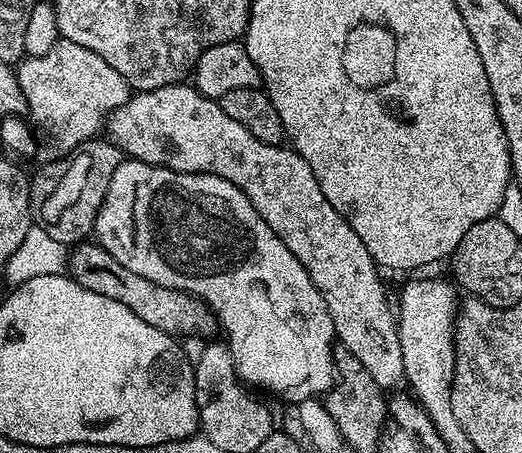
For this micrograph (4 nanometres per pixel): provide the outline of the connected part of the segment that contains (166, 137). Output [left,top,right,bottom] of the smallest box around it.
[106,81,404,389]

